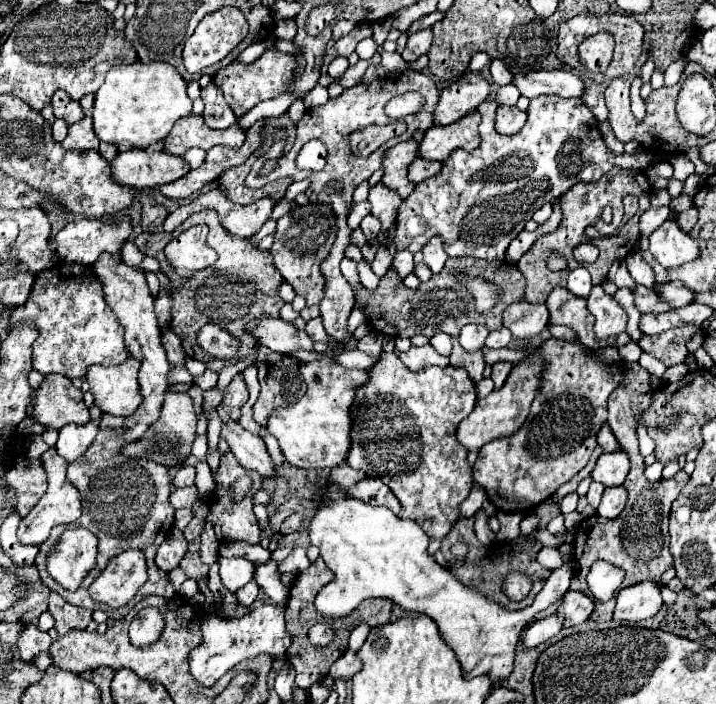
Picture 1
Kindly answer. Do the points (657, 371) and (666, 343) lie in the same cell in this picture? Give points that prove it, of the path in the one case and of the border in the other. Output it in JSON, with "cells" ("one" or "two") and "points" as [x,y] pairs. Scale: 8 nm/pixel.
{"cells":"two","points":[[643,352],[649,353],[650,355],[653,355],[654,357],[658,358],[668,368]]}

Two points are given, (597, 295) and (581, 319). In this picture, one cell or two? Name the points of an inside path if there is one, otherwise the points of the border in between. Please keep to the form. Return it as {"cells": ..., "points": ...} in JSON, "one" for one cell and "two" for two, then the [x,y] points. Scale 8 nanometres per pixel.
{"cells":"two","points":[[587,299],[587,310],[590,311],[590,313],[595,317],[594,331],[596,337],[599,340],[606,340],[608,337],[617,336]]}

